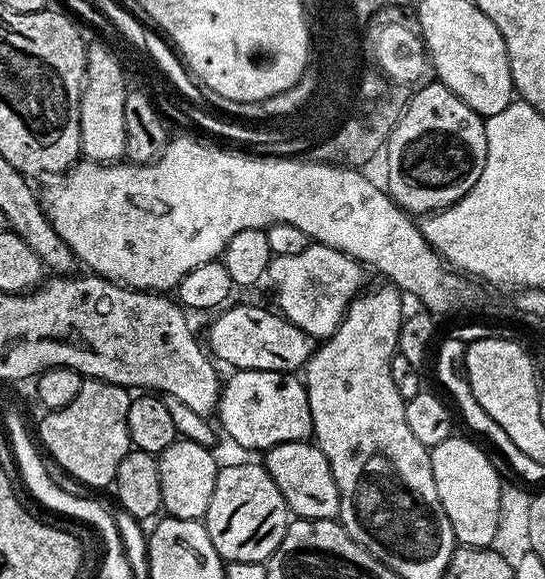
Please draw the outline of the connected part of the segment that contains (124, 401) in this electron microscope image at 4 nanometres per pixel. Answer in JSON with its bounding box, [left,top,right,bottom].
[39,380,131,486]

